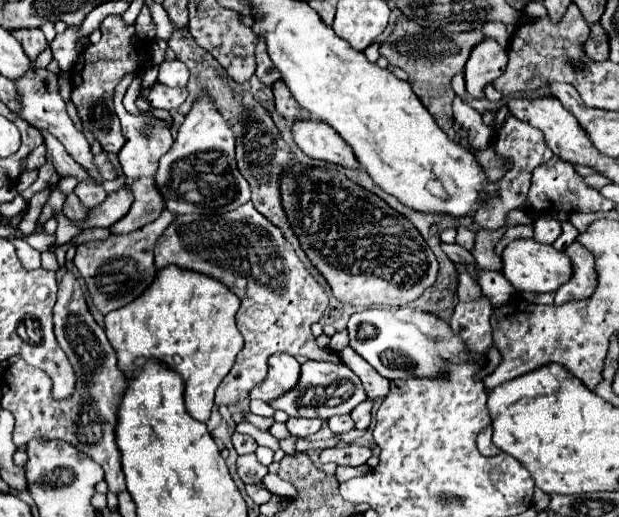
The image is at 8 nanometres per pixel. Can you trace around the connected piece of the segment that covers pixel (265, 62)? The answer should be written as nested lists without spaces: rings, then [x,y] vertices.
[[[257,37],[257,53],[255,53],[255,57],[257,57],[257,73],[255,73],[257,79],[263,85],[267,85],[267,87],[273,89],[273,85],[277,81],[281,81],[281,75],[279,75],[277,67],[273,65],[273,61],[267,55],[267,45],[265,45],[263,37]]]

